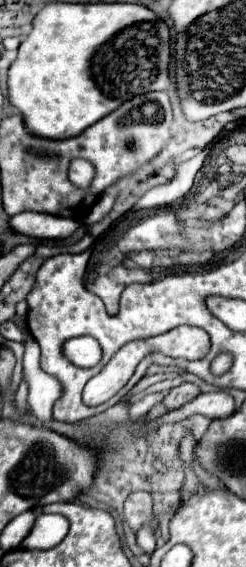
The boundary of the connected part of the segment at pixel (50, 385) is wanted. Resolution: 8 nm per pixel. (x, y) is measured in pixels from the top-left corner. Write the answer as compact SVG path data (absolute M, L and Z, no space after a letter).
M29 334L25 342L23 378L29 382L29 406L33 414L43 422L53 420L51 410L53 410L53 404L61 398L63 386L57 378L53 378L51 374L45 374L39 368L39 346Z

